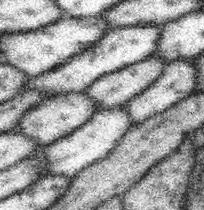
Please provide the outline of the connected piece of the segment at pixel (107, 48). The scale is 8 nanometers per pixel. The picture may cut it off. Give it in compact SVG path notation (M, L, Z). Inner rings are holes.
M152 22L152 24L136 24L136 26L115 27L108 31L106 36L95 42L93 47L73 56L68 62L55 69L49 70L40 76L32 78L23 90L30 90L32 86L40 90L53 92L80 92L86 90L96 78L110 72L116 72L125 66L140 62L157 52L164 27L167 22Z

